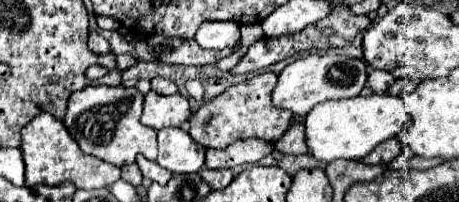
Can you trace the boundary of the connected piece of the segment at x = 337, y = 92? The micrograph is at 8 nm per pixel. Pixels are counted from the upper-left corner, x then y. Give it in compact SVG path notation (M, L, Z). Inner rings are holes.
M308 54L294 60L278 74L278 84L272 92L272 104L280 110L290 110L294 116L306 116L320 102L358 96L366 84L366 76L364 60L340 54Z

